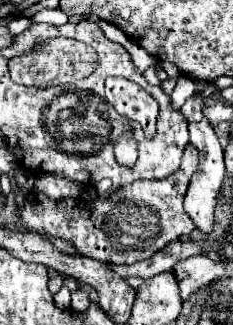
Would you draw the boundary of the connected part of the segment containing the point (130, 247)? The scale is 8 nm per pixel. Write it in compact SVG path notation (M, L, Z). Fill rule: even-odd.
M188 144L182 156L182 166L174 174L162 179L136 180L118 188L108 198L98 198L90 204L80 204L80 200L76 198L54 200L42 192L32 190L26 196L26 202L18 206L20 220L16 222L16 230L24 232L26 228L34 234L62 238L78 248L78 254L94 258L98 262L134 264L146 260L154 252L162 250L168 242L180 240L194 230L194 224L190 222L190 218L186 218L182 210L182 198L196 168L198 150ZM126 252L134 252L138 256L126 256Z

